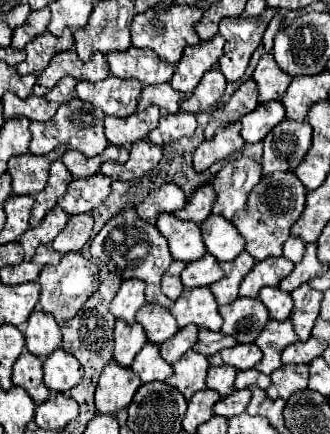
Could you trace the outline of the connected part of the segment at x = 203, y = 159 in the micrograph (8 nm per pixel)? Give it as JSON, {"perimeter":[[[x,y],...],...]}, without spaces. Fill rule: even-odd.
{"perimeter":[[[240,121],[220,127],[212,139],[204,139],[196,147],[192,155],[196,171],[206,171],[212,163],[226,159],[228,155],[238,151],[242,145],[244,145],[244,139],[240,137]]]}

